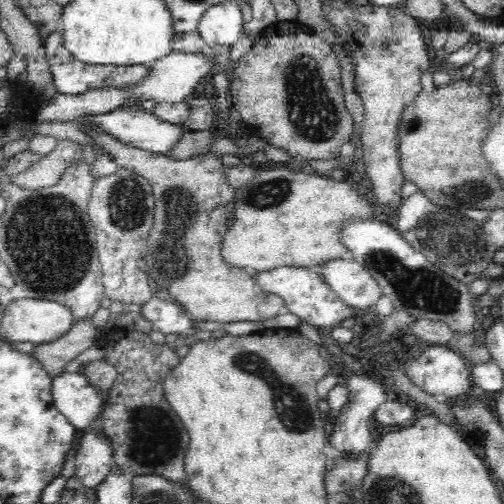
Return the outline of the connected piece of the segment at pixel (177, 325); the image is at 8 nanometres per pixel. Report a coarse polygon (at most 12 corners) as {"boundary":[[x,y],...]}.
{"boundary":[[156,295],[141,314],[164,335],[191,335],[197,322]]}

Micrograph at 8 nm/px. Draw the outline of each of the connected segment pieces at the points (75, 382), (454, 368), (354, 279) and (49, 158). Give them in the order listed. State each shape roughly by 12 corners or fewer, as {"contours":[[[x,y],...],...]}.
{"contours":[[[84,372],[52,378],[55,408],[75,430],[101,417],[109,393]],[[428,345],[407,376],[438,402],[464,398],[468,363],[447,345]],[[356,260],[316,268],[351,308],[367,310],[383,296]],[[55,147],[34,166],[12,176],[18,186],[50,186],[64,162]]]}

